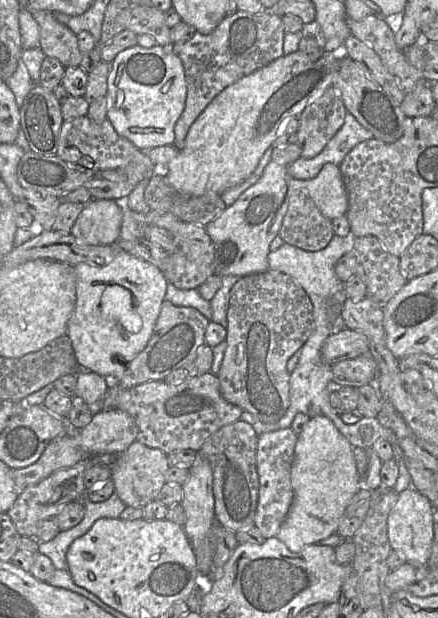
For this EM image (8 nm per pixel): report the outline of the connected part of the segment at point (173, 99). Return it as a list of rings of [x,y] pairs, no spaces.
[[[135,45],[117,54],[108,75],[107,119],[116,132],[139,150],[173,145],[175,125],[187,98],[187,83],[181,59],[161,45],[145,48]]]

